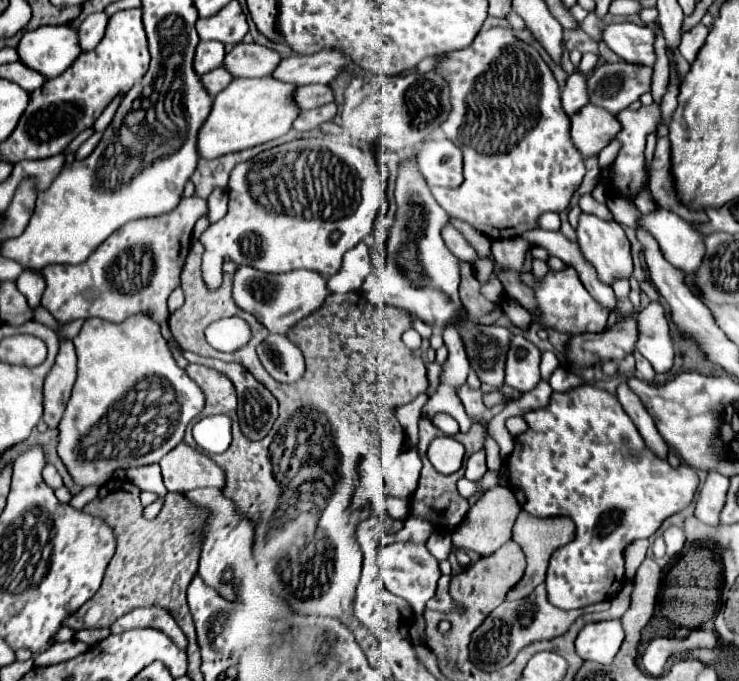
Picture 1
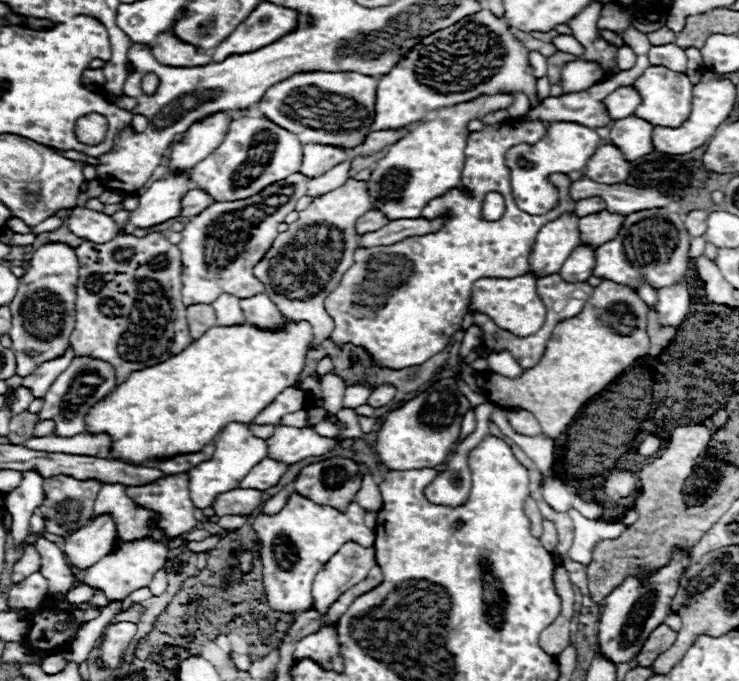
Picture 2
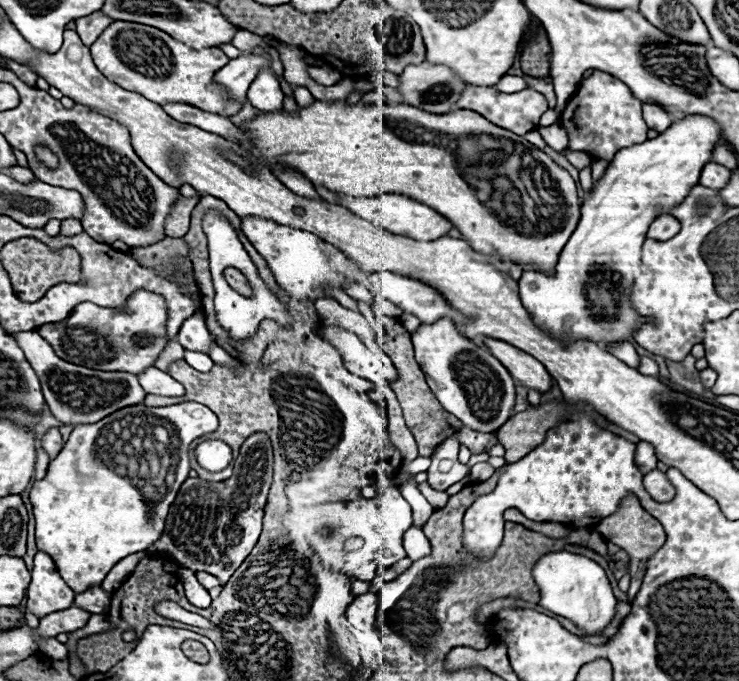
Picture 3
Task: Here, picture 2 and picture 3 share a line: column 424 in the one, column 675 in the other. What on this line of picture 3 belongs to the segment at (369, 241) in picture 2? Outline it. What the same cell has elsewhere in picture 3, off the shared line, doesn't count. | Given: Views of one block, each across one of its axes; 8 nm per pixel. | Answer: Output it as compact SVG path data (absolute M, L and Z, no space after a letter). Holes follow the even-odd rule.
M662 214L662 216L656 216L656 220L650 224L646 236L654 240L666 240L678 234L678 230L680 230L680 222L668 214Z

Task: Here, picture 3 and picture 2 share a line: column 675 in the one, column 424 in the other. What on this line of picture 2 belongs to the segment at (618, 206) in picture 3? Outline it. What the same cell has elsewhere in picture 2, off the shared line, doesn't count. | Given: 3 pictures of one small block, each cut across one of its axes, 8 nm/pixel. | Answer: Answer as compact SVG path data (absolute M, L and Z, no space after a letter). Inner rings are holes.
M496 94L490 98L462 102L452 108L440 108L430 116L430 120L420 122L420 126L416 126L412 132L408 132L408 136L400 138L396 144L392 144L388 148L388 154L376 162L376 168L372 170L370 180L368 180L368 192L372 192L374 210L384 212L384 216L388 216L390 222L404 220L404 218L418 218L420 212L424 210L424 206L428 204L428 200L442 196L444 192L448 192L448 188L456 188L460 184L460 172L464 168L464 146L466 146L466 138L470 134L470 130L466 128L468 120L482 118L484 112L494 110L494 108L508 108L512 104L512 100L514 100L512 94Z

